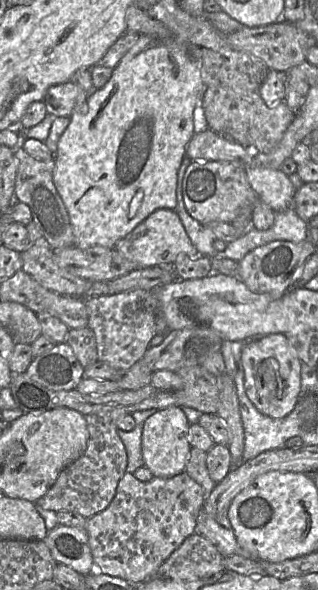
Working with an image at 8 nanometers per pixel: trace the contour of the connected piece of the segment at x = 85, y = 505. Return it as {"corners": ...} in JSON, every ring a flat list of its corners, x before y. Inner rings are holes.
{"corners":[[113,408,85,416,89,432,85,452,62,470,53,486,34,504,44,510,78,513,87,519,105,510,112,502,119,481,126,473,127,453,117,434,118,421,125,415,126,409]]}

